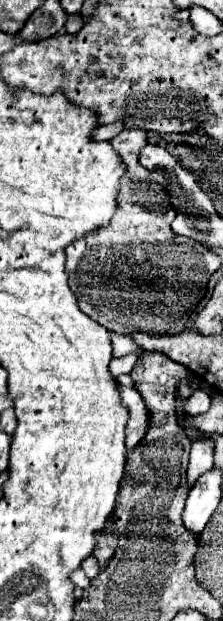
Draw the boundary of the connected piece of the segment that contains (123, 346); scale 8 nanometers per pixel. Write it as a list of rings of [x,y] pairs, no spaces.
[[[112,333],[112,347],[114,347],[114,357],[122,357],[126,353],[136,353],[136,355],[142,355],[144,349],[132,345],[132,339],[126,337],[126,335],[118,335],[118,333]]]

